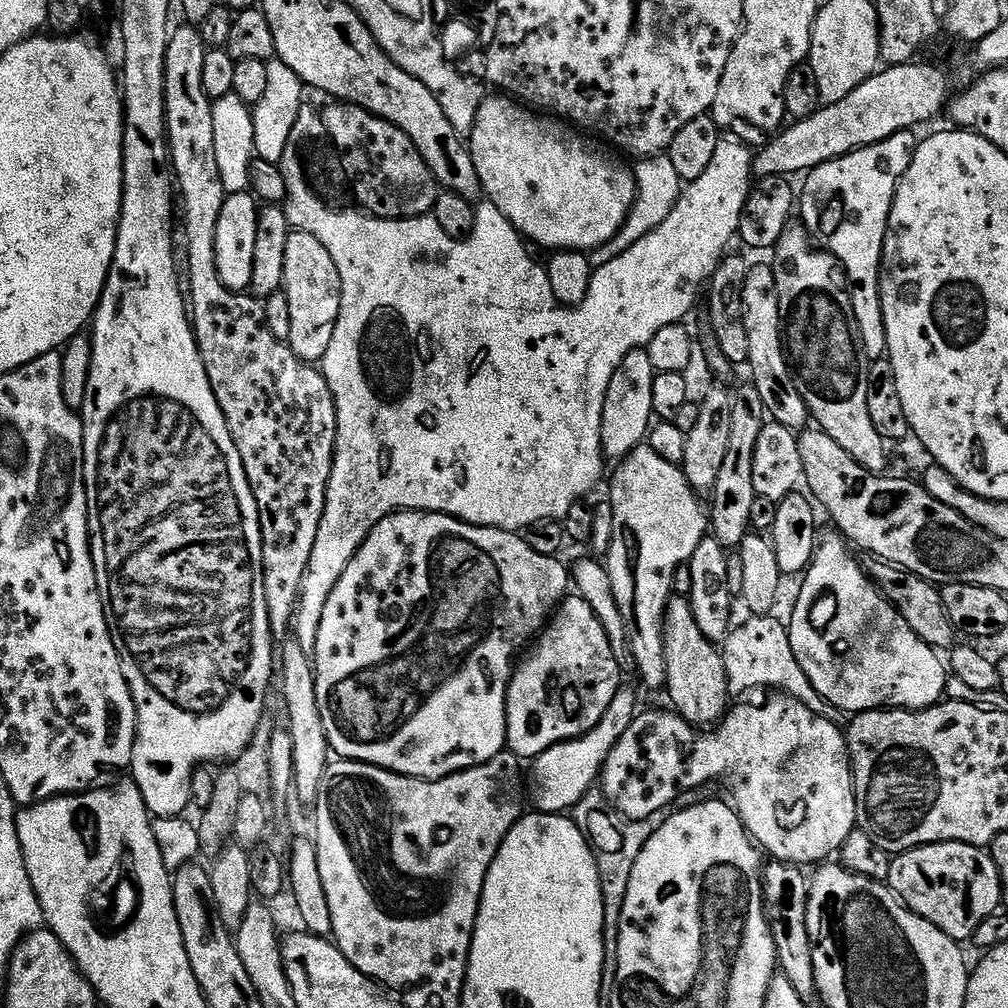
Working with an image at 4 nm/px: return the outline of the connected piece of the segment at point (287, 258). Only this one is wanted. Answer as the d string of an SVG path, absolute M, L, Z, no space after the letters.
M289 231L284 251L282 285L282 293L289 302L289 334L286 340L290 345L290 351L301 362L320 362L324 359L332 337L331 327L336 323L334 289L337 284L336 267L329 262L324 245L309 232Z

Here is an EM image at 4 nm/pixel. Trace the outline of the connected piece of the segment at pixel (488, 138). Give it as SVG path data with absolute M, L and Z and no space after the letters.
M492 95L480 103L483 112L478 112L480 121L471 130L476 133L476 136L470 140L472 164L477 172L475 175L483 191L484 188L488 191L487 199L495 203L498 210L514 226L520 224L517 228L518 232L524 228L520 234L522 237L525 237L527 232L532 232L532 238L536 236L532 241L533 245L544 240L541 249L588 254L608 244L619 234L634 203L636 181L633 173L628 168L626 170L611 164L606 157L599 156L594 149L587 148L583 138L575 136L571 132L573 129L567 123L551 115L541 114L507 95Z

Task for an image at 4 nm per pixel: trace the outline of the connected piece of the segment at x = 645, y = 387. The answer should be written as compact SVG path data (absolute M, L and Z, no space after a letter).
M635 348L615 370L603 402L600 444L607 461L618 462L645 441L654 420L653 382L656 375L647 349Z

